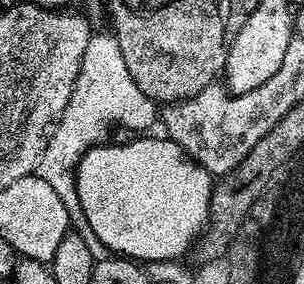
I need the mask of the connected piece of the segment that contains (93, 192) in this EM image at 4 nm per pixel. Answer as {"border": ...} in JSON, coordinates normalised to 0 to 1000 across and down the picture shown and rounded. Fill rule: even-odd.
{"border":[[[438,479],[378,514],[322,507],[266,553],[247,644],[266,743],[299,817],[326,831],[362,898],[454,930],[595,915],[632,884],[694,778],[707,627],[549,479],[533,489],[477,482],[490,479]]]}

